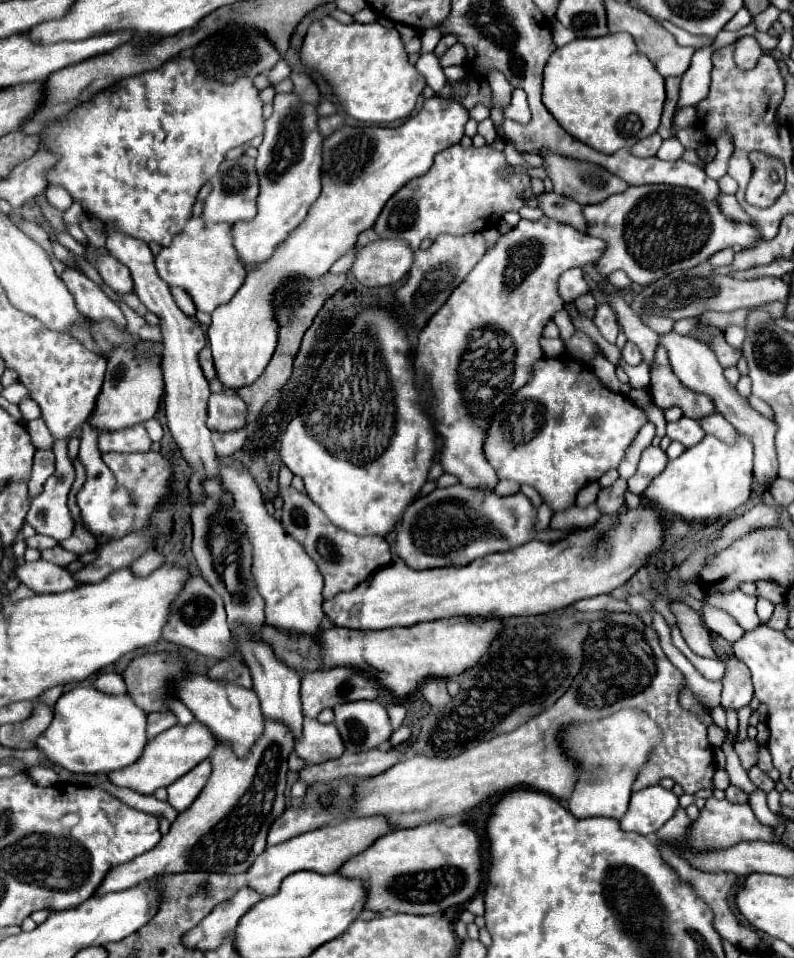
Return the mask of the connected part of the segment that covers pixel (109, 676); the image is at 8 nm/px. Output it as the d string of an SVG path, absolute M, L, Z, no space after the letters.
M101 673L93 685L95 685L95 689L99 689L107 695L123 695L125 693L125 683L119 673Z

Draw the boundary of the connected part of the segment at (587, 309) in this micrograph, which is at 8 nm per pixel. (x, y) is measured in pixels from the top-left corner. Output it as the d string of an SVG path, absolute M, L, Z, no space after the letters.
M591 293L581 295L579 299L575 299L575 305L577 305L577 311L579 311L581 315L585 315L585 317L589 317L589 319L595 317L595 307L597 307L597 303L595 303L595 299L593 299Z

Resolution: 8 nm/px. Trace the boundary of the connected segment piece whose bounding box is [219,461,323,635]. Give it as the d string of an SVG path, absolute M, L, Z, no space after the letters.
M223 461L219 465L219 477L223 489L233 495L233 507L239 509L247 539L251 543L251 573L259 595L265 599L267 623L279 629L297 629L299 633L309 635L315 633L323 619L323 577L315 567L313 559L303 551L299 543L295 543L293 535L287 535L283 523L267 513L263 493L245 467Z

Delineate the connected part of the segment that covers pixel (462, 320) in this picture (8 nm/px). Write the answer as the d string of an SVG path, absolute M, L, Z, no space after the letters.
M549 217L539 221L521 219L507 235L501 235L497 243L483 255L483 259L473 267L467 279L449 295L447 303L427 321L417 337L417 373L425 373L431 383L433 401L429 413L435 419L437 433L443 439L441 465L445 473L457 475L467 487L489 487L497 485L497 475L487 457L483 455L483 439L487 427L493 421L497 409L531 379L531 367L543 357L539 339L543 337L543 327L553 319L557 311L563 309L563 299L559 295L559 275L573 267L595 265L607 249L607 243L591 235L579 235L569 225L557 223Z

